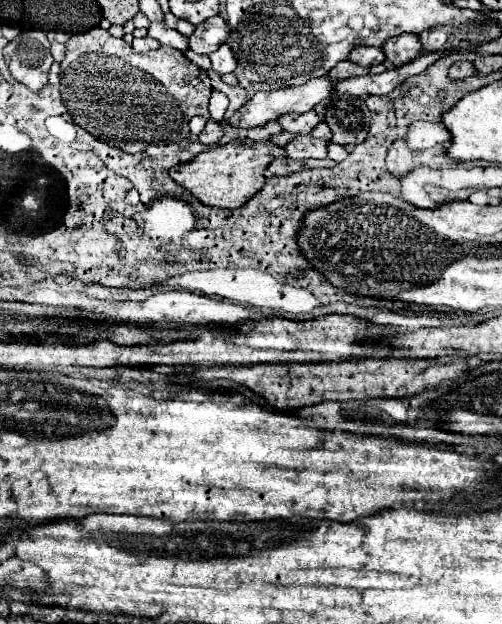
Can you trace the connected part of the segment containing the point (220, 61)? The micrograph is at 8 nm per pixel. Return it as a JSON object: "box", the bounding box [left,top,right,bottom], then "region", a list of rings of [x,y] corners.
{"box":[209,44,237,76],"region":[[[221,44],[219,50],[215,50],[215,52],[209,54],[209,58],[211,58],[211,70],[215,70],[219,76],[233,72],[235,66],[237,66],[235,54],[231,52],[229,44]]]}

